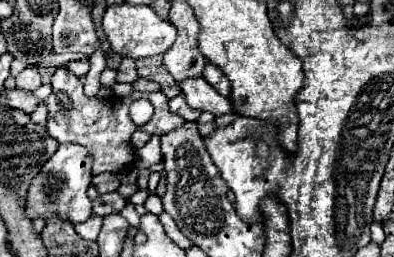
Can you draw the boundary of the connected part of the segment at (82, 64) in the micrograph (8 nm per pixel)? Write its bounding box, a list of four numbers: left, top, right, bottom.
[63,60,89,77]

